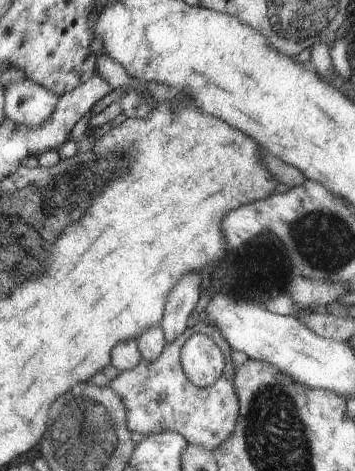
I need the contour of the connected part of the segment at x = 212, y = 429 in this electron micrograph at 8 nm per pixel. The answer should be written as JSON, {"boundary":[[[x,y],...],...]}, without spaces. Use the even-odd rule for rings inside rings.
{"boundary":[[[197,322],[195,327],[187,328],[176,341],[167,344],[156,361],[141,361],[134,369],[119,372],[109,386],[123,401],[128,429],[145,436],[163,431],[174,432],[185,437],[189,444],[215,450],[231,437],[239,418],[240,404],[234,389],[236,369],[231,360],[232,352],[228,340],[217,327]],[[197,333],[211,337],[225,359],[223,373],[211,386],[198,387],[187,378],[182,367],[181,349]]]}

